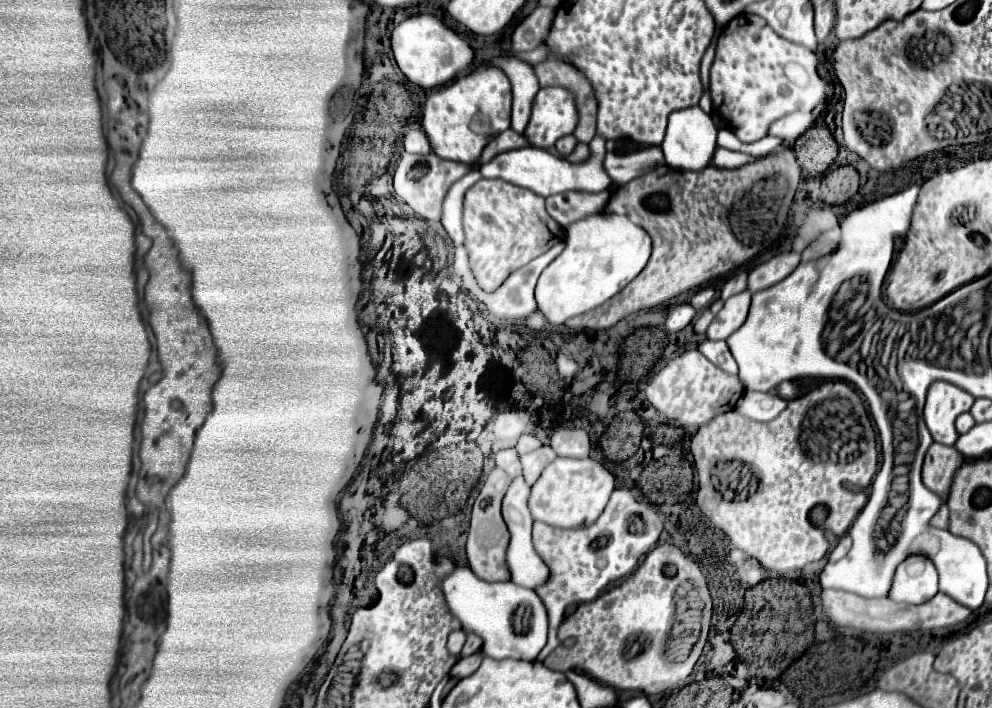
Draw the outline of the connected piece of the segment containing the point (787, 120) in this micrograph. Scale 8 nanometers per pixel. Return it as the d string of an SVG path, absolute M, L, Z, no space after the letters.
M789 114L771 124L769 136L779 136L781 140L797 140L797 136L801 136L813 122L815 118L811 114Z

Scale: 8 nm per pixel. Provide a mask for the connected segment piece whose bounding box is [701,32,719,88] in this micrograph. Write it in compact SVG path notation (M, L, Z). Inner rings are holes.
M715 32L715 38L711 42L711 46L707 48L703 60L701 60L701 80L703 80L703 88L709 86L709 68L711 68L711 62L713 62L713 56L715 56L715 44L717 44L717 38L719 38L719 32Z

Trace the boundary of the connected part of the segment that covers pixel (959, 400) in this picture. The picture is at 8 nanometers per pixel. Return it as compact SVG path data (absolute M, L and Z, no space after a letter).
M937 380L927 390L927 400L923 408L923 420L935 442L953 446L959 438L955 430L955 418L969 412L975 398L951 382Z

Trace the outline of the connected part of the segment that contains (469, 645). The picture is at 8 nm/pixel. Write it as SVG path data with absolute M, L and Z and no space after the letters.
M467 632L467 642L465 642L465 646L463 646L463 650L461 650L461 658L463 656L471 656L473 652L477 652L481 648L481 638L477 636L477 634L471 634L471 632Z

